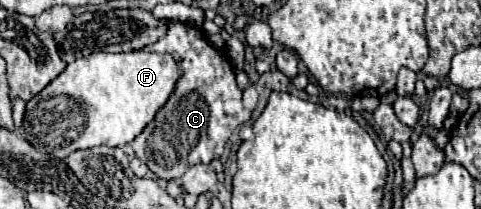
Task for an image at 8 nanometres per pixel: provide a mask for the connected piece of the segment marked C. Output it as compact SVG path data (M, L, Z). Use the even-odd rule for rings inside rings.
M161 19L161 23L167 27L163 39L143 47L143 51L155 51L155 53L169 53L179 71L181 71L181 77L179 77L179 83L175 85L175 91L171 93L171 97L167 99L167 103L157 111L155 119L133 139L133 149L135 149L135 155L159 177L159 179L169 179L169 177L179 177L187 167L189 167L189 151L193 151L199 143L207 143L207 153L209 153L209 159L205 161L211 161L211 159L217 159L221 157L221 153L225 151L225 143L229 141L231 133L235 131L235 127L243 125L245 121L249 121L251 117L251 111L243 107L241 103L241 89L237 87L235 83L235 71L229 63L229 59L225 59L225 55L221 51L217 51L205 37L205 33L199 29L199 27L193 27L193 25L185 25L177 19Z

